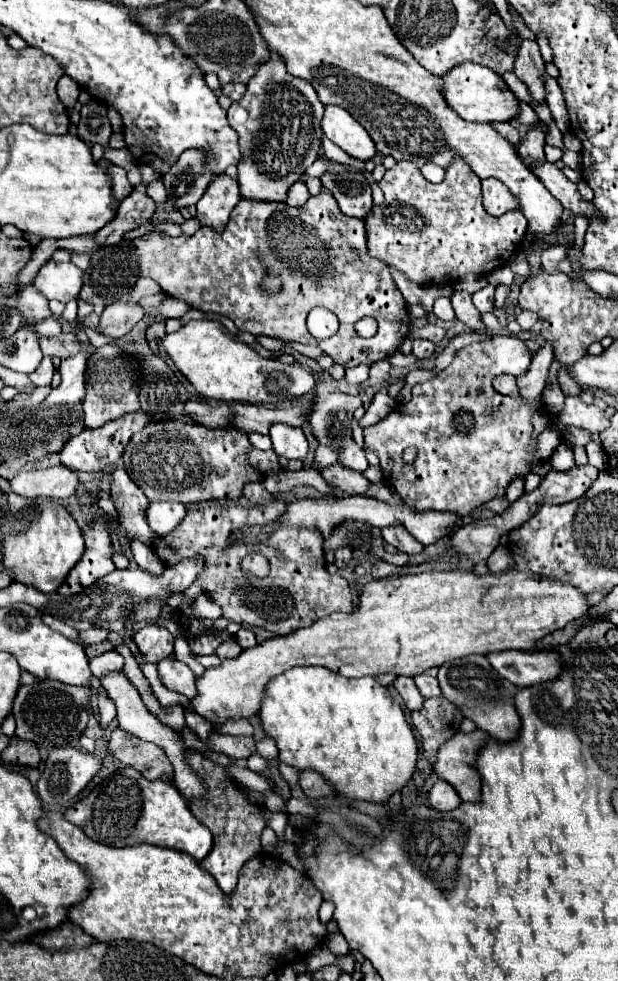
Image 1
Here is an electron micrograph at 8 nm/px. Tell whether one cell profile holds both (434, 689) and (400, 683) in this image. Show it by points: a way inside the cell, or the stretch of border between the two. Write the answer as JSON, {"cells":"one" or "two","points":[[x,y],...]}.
{"cells":"two","points":[[413,677],[414,682],[416,683],[418,690],[420,691],[420,694],[422,694],[422,696],[425,699]]}

